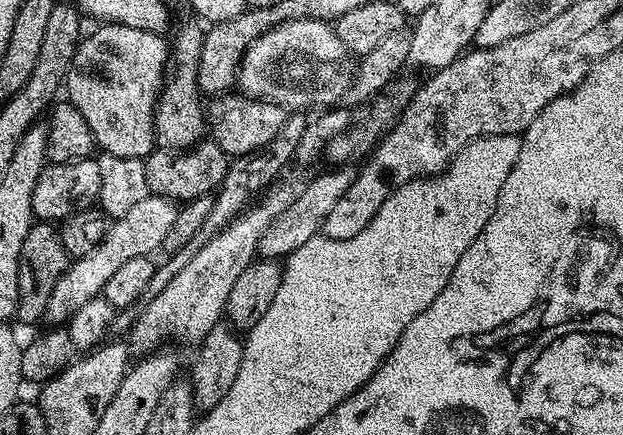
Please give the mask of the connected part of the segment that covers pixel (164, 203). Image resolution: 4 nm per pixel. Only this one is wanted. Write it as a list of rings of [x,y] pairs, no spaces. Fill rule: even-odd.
[[[148,195],[141,199],[141,203],[136,203],[133,211],[129,211],[123,217],[114,218],[110,222],[105,239],[89,255],[81,255],[74,258],[68,264],[66,271],[57,279],[57,287],[53,287],[53,295],[49,295],[47,304],[46,320],[51,323],[66,323],[89,299],[102,294],[105,283],[109,283],[113,271],[128,261],[138,257],[151,257],[156,251],[162,250],[165,235],[173,228],[173,221],[177,219],[180,206],[167,197],[157,197]]]

